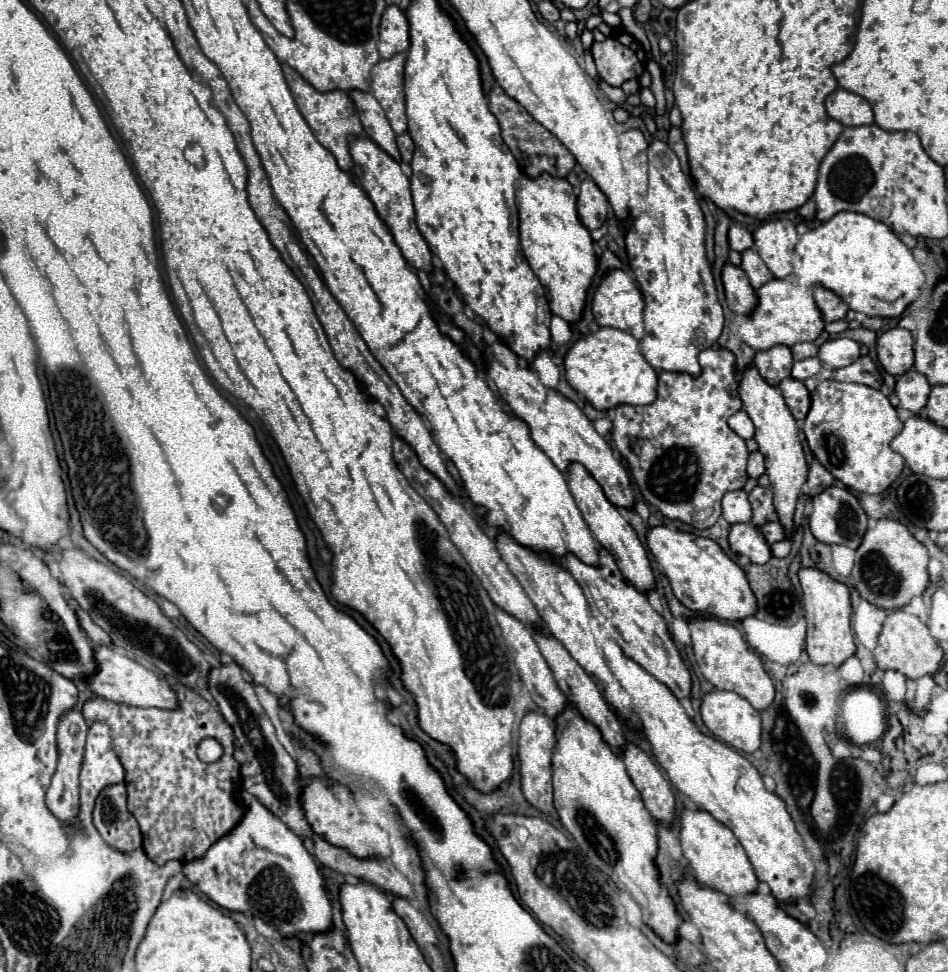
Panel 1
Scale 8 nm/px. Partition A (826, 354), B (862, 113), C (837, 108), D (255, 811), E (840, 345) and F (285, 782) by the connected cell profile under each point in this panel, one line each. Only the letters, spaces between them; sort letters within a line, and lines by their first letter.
A E
B C
D
F

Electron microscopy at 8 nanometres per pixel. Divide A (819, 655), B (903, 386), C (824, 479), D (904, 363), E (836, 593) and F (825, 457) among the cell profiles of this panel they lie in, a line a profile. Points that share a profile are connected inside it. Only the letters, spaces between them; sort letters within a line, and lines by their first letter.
A E
B
C
D
F

